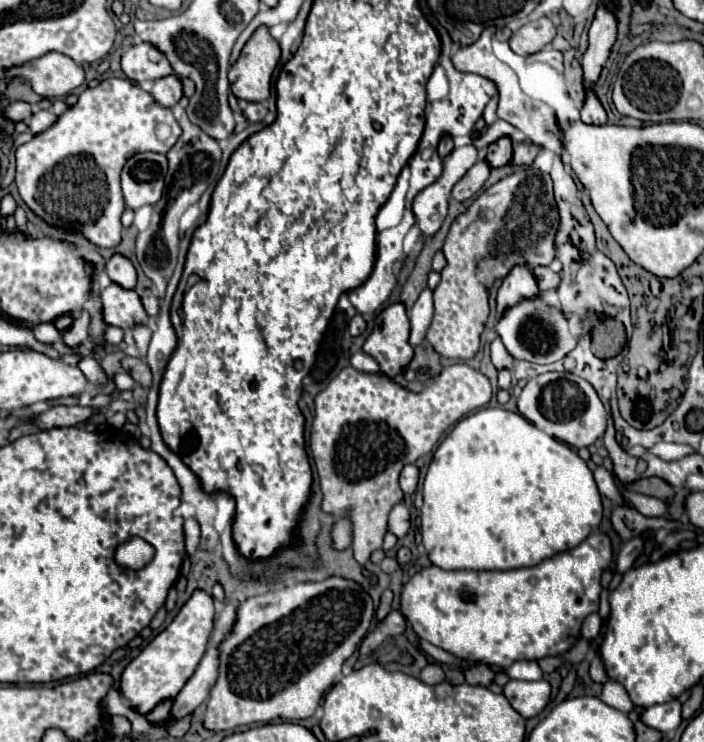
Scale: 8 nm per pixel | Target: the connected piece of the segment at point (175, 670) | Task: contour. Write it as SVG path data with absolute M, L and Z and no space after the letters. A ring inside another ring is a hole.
M195 591L191 599L181 607L177 617L165 627L121 673L119 691L131 703L139 715L151 713L161 701L173 699L187 679L195 673L205 647L209 633L213 629L213 599L205 591Z

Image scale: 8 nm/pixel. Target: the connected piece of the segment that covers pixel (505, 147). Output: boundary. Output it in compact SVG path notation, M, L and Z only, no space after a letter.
M501 137L495 143L489 145L487 151L487 161L491 167L501 167L507 165L511 161L511 153L513 153L513 141L511 137Z

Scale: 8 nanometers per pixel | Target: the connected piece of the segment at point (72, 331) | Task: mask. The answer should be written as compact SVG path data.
M81 311L75 317L73 325L63 333L63 343L67 347L75 349L75 347L79 347L81 343L87 341L87 331L89 331L89 315L87 315L87 311Z

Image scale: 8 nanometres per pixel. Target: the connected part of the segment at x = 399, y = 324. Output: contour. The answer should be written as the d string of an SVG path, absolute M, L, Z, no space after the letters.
M403 303L387 305L375 323L375 331L367 337L363 351L377 359L381 373L395 377L405 371L405 365L413 359L413 347L409 345L409 317Z

